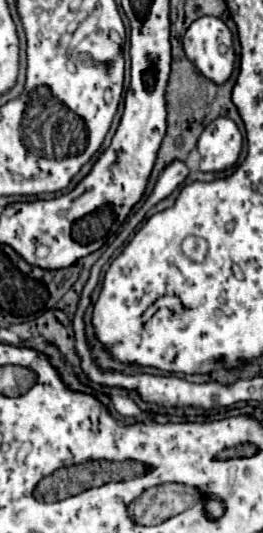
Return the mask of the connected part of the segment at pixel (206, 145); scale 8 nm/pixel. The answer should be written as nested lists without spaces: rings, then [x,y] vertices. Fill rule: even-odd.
[[[229,118],[213,120],[201,134],[197,150],[201,154],[200,170],[219,172],[229,170],[241,154],[243,136],[237,124]]]

